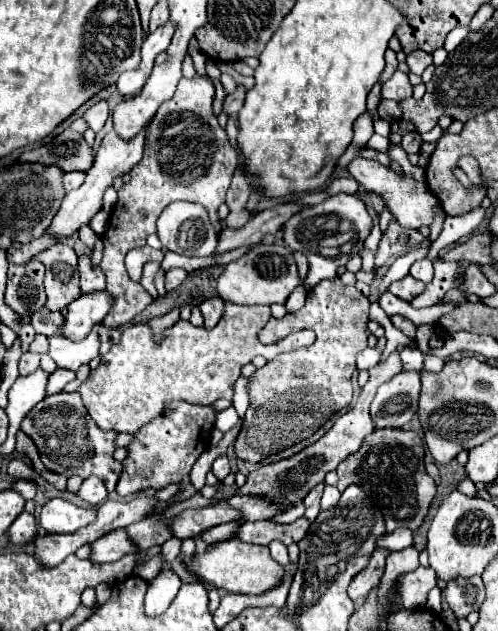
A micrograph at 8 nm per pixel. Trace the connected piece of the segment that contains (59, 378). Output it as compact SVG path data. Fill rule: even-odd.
M57 369L49 381L47 381L47 395L55 395L59 391L63 391L63 387L75 379L75 373L73 371L67 371L67 369Z

